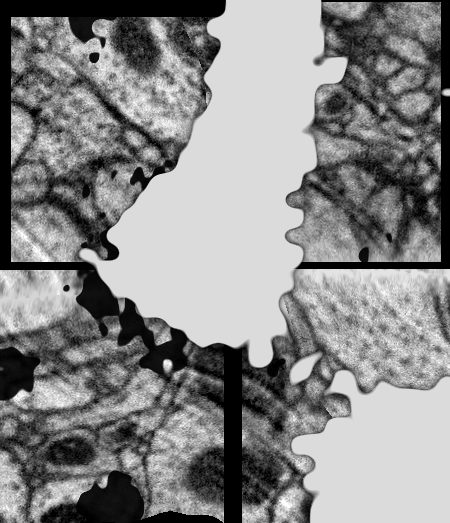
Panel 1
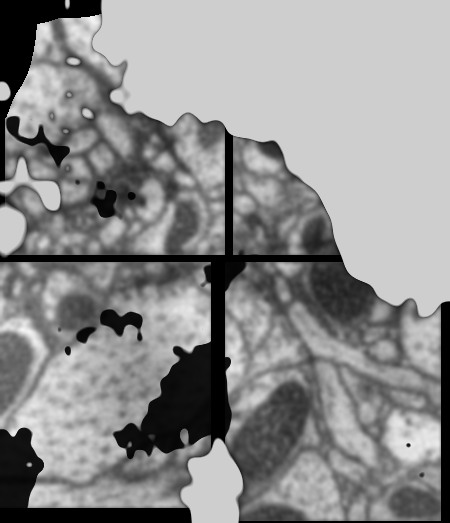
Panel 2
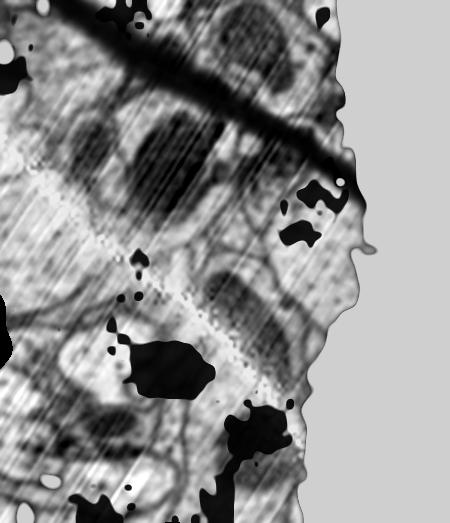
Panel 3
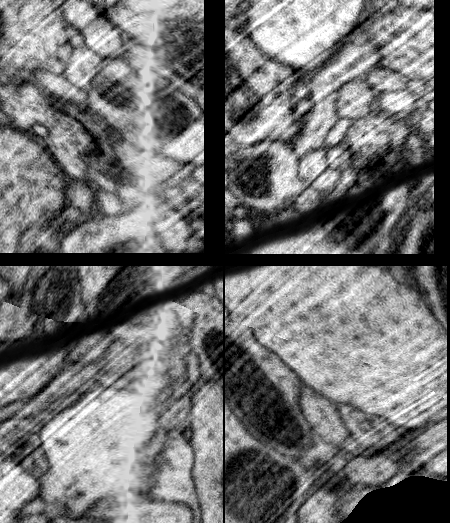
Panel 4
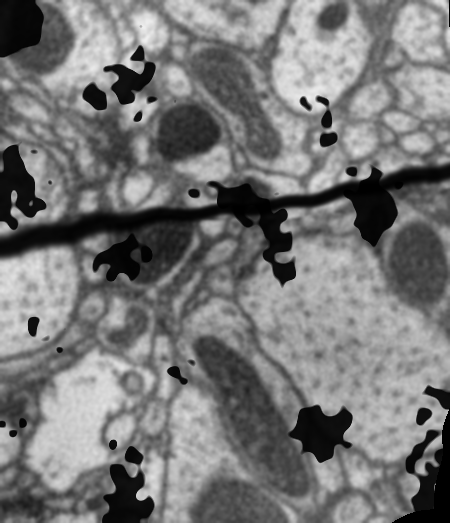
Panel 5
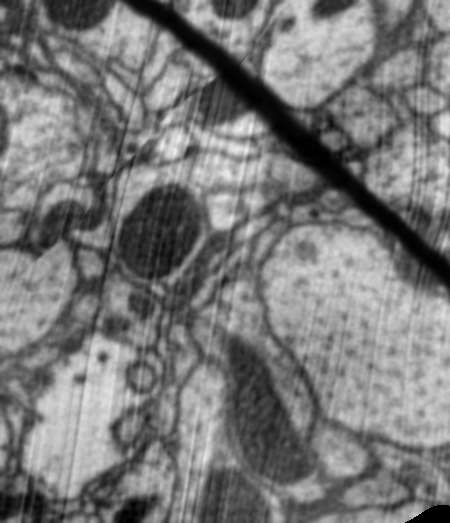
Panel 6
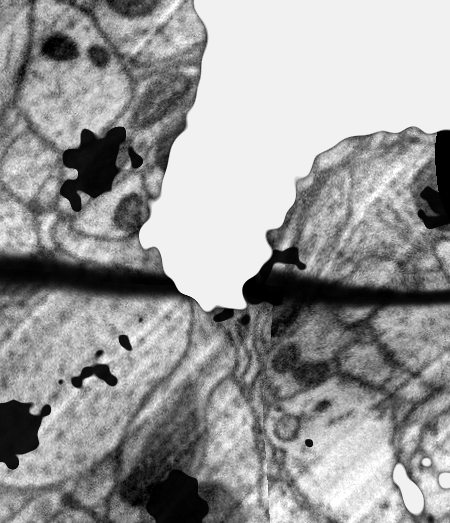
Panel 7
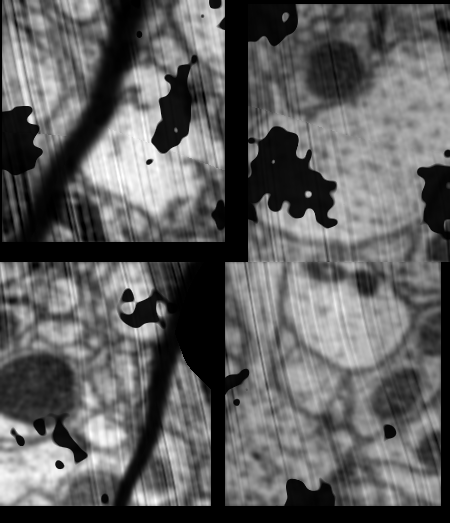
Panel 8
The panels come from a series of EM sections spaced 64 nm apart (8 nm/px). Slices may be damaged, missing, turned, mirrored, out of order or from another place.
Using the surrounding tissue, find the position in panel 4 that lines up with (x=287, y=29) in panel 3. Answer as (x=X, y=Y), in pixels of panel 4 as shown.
(x=240, y=51)

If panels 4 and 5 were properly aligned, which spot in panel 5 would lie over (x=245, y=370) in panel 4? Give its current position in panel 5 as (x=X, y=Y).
(x=249, y=389)

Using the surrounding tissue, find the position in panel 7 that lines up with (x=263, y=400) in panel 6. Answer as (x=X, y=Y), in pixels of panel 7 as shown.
(x=174, y=424)

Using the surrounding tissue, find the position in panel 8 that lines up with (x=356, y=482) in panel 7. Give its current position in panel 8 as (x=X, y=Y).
(x=139, y=156)

